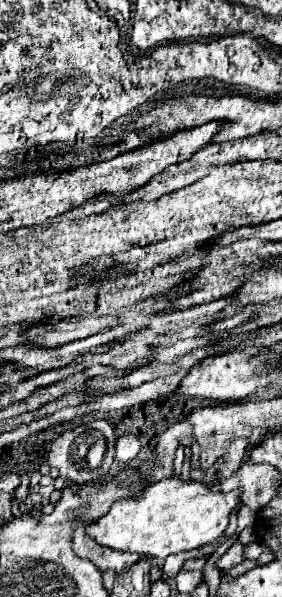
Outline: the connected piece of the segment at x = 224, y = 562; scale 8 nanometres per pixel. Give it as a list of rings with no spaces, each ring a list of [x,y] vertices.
[[[234,543],[218,561],[216,561],[216,567],[218,569],[228,569],[228,567],[234,567],[238,563],[242,563],[242,553],[244,553],[244,547]]]

